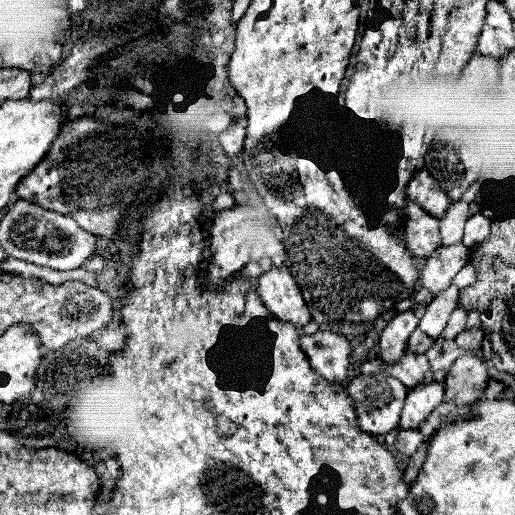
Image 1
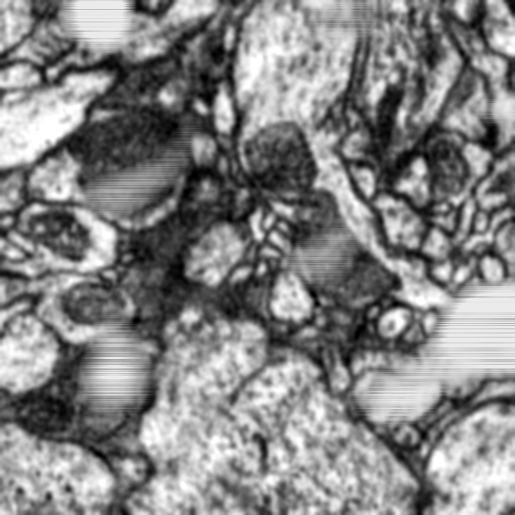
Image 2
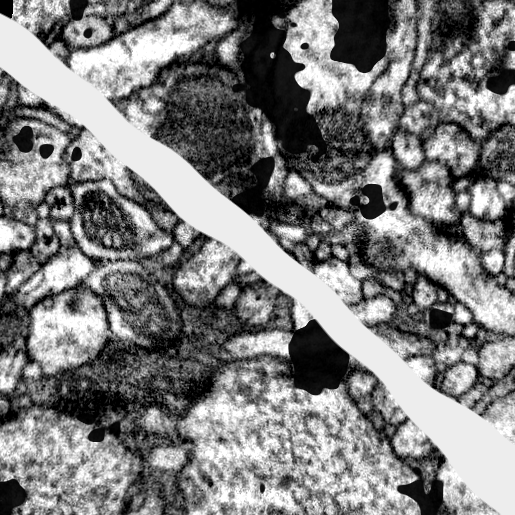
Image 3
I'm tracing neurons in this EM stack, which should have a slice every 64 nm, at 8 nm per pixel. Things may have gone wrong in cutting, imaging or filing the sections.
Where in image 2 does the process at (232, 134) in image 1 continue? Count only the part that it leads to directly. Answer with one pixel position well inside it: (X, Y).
(223, 109)

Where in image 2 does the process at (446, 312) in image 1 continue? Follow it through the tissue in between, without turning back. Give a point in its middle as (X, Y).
(429, 322)

